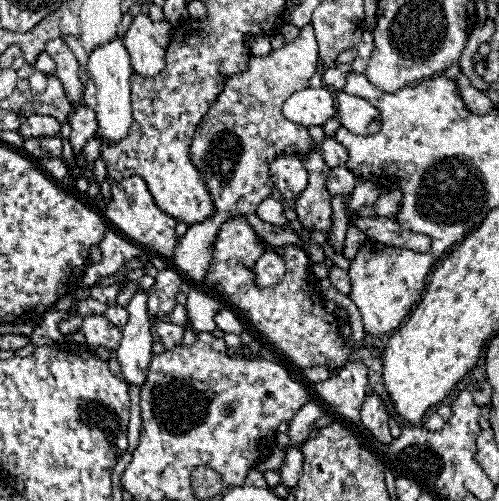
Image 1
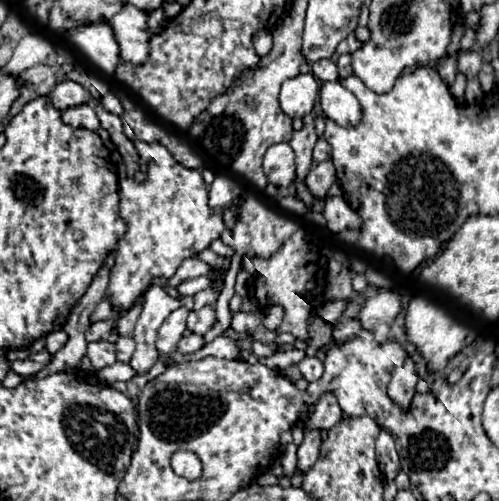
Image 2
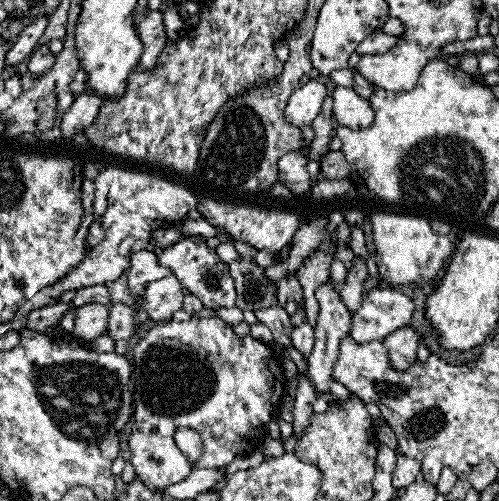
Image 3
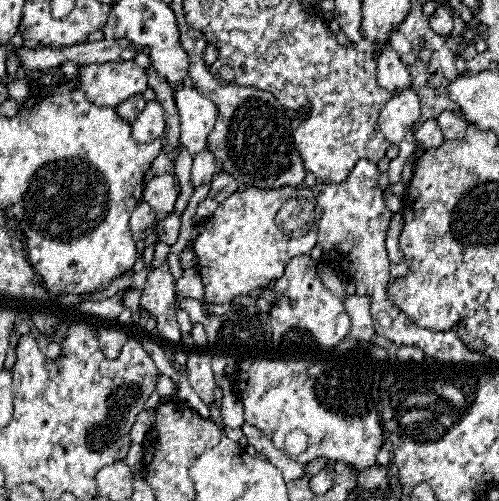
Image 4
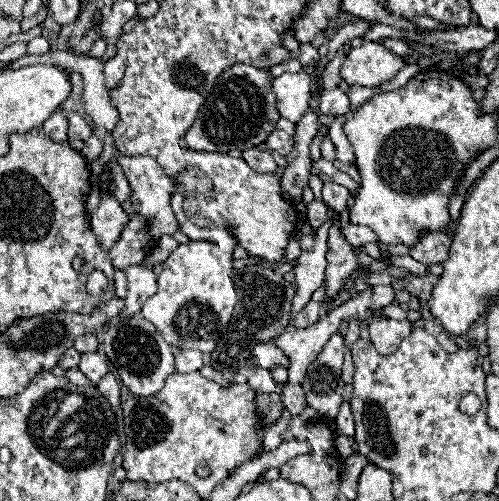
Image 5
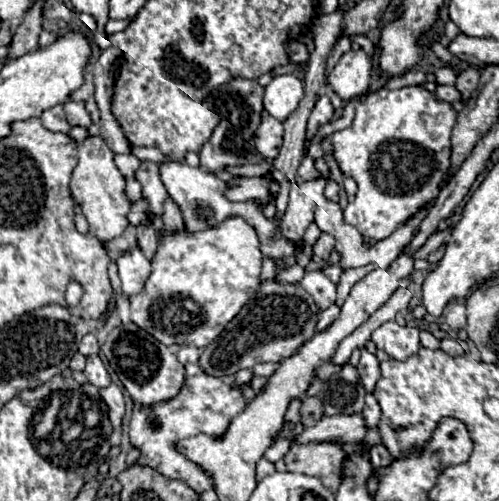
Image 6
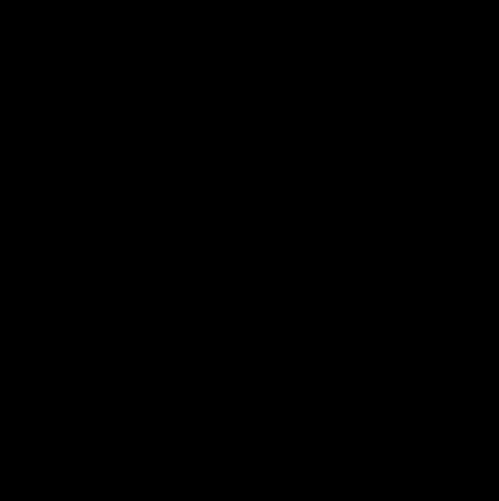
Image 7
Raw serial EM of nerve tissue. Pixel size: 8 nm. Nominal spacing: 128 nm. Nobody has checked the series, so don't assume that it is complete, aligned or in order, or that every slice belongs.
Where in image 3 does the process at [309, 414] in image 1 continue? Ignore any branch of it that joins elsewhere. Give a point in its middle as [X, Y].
[335, 319]

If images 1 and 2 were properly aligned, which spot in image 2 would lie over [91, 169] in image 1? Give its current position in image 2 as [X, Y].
[129, 147]

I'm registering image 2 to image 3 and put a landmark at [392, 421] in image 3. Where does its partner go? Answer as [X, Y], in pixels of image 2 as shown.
[392, 446]

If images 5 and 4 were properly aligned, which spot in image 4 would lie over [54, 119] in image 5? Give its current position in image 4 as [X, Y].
[452, 121]

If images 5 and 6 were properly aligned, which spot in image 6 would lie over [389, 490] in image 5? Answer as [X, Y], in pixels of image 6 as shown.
[425, 498]

